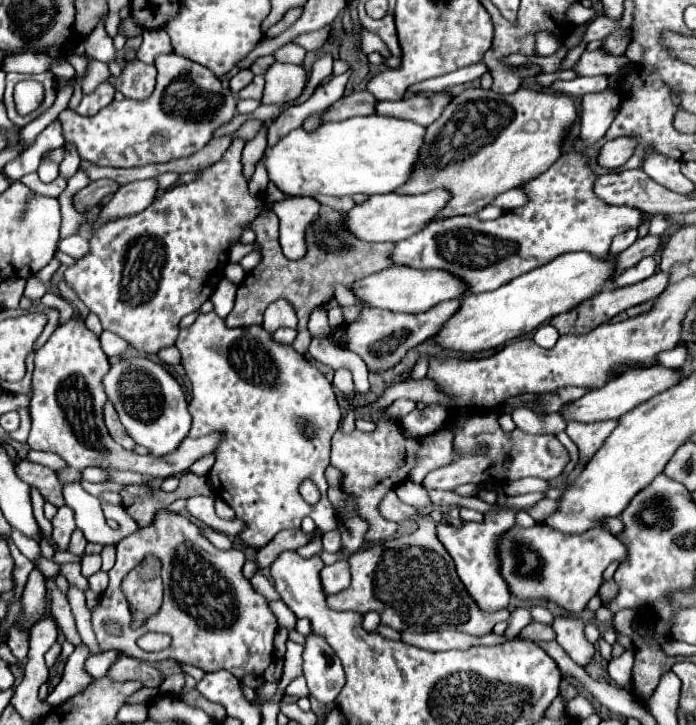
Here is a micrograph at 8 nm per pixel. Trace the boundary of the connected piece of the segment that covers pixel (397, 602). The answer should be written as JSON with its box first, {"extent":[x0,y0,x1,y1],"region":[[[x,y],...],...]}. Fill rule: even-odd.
{"extent":[327,518,509,634],"region":[[[419,518],[413,534],[379,542],[367,550],[359,550],[349,558],[351,584],[339,594],[327,596],[333,610],[379,612],[381,624],[399,632],[435,632],[461,630],[469,634],[489,634],[497,622],[509,620],[509,610],[481,612],[475,600],[463,588],[449,552],[437,538],[437,524]]]}

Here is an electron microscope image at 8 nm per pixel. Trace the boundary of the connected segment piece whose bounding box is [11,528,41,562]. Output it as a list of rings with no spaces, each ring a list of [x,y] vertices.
[[[15,528],[11,530],[11,538],[13,542],[17,544],[17,548],[29,558],[29,560],[37,560],[41,556],[41,550],[39,550],[39,542],[37,540],[31,540],[29,536],[23,536],[21,532],[15,532]]]

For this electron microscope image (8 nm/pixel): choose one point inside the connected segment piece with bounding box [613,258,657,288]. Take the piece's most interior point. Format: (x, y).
(645, 268)

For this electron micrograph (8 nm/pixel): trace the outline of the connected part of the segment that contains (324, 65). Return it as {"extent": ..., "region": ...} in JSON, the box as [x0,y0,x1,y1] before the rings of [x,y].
{"extent":[291,56,333,104],"region":[[[323,56],[323,58],[319,58],[319,60],[313,64],[311,78],[309,78],[309,82],[307,82],[305,92],[303,92],[295,102],[291,102],[291,104],[301,104],[301,102],[305,102],[305,100],[313,94],[313,90],[317,88],[317,84],[319,84],[325,76],[329,76],[331,72],[333,72],[333,58],[331,58],[331,56]]]}

